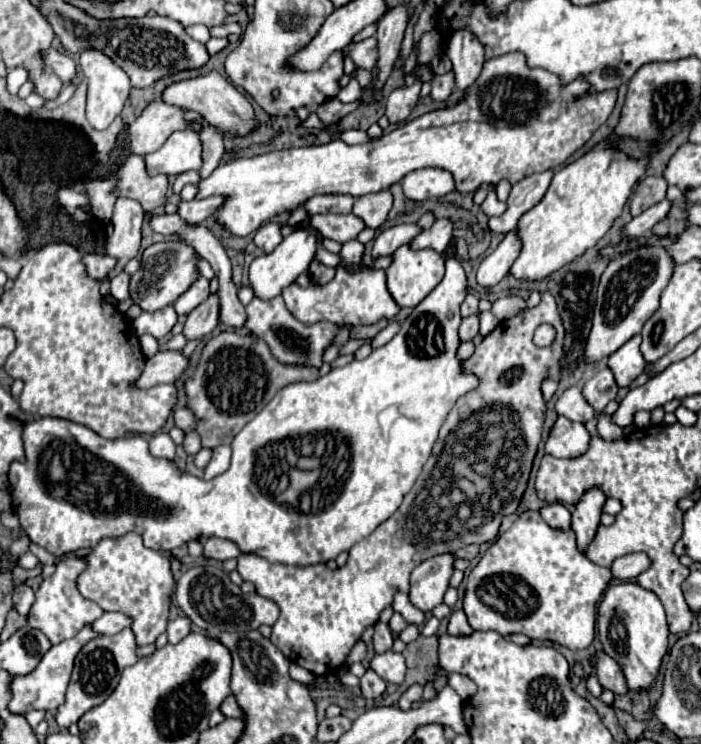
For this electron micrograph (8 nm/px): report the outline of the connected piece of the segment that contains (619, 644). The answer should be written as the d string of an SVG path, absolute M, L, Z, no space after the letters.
M636 583L614 585L606 591L596 619L602 651L610 655L626 677L630 693L648 693L658 677L664 655L668 653L668 623L660 599Z

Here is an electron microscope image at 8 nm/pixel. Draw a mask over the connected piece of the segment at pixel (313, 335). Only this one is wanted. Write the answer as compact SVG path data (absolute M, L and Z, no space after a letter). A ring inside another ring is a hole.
M280 295L274 299L268 299L268 301L254 297L246 305L246 313L248 313L246 331L264 339L266 345L270 347L270 353L274 355L274 359L278 359L280 363L286 363L286 365L306 365L306 367L320 369L324 351L332 345L332 341L340 333L340 327L336 323L326 323L326 321L312 323L312 325L298 323L298 319L294 319L294 315L290 315L290 311Z

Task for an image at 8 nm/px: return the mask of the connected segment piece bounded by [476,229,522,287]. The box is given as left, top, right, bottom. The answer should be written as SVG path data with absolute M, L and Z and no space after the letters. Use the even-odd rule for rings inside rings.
M512 229L506 233L504 241L498 245L494 253L490 253L478 267L476 281L482 287L496 285L504 275L508 275L514 259L518 257L518 251L522 251L522 239L518 239L518 229Z

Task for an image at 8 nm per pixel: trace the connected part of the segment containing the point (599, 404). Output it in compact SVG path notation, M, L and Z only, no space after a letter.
M604 367L598 373L594 373L592 379L588 379L582 387L584 397L588 399L588 403L596 409L596 413L600 413L618 393L618 385L614 381L614 373Z

